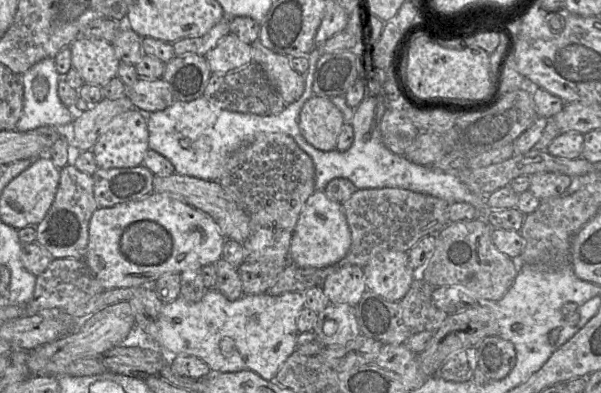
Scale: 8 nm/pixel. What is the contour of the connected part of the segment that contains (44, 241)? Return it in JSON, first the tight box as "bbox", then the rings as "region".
{"bbox":[36,164,99,259],"region":[[[67,164],[60,169],[60,180],[52,205],[36,227],[36,242],[44,247],[53,259],[83,258],[89,241],[89,223],[99,208],[94,198],[92,175]]]}

